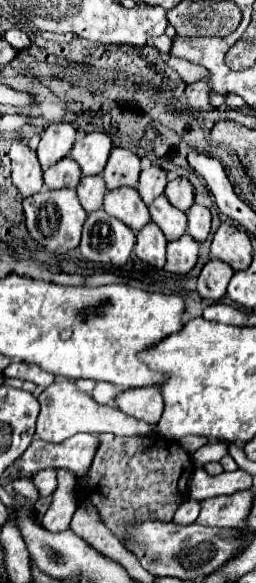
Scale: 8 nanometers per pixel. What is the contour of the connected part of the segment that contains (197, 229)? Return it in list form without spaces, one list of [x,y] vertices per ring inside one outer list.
[[[193,204],[187,212],[189,218],[189,234],[197,240],[197,242],[205,242],[205,238],[209,236],[211,230],[211,212],[209,208],[201,206],[201,204]]]

